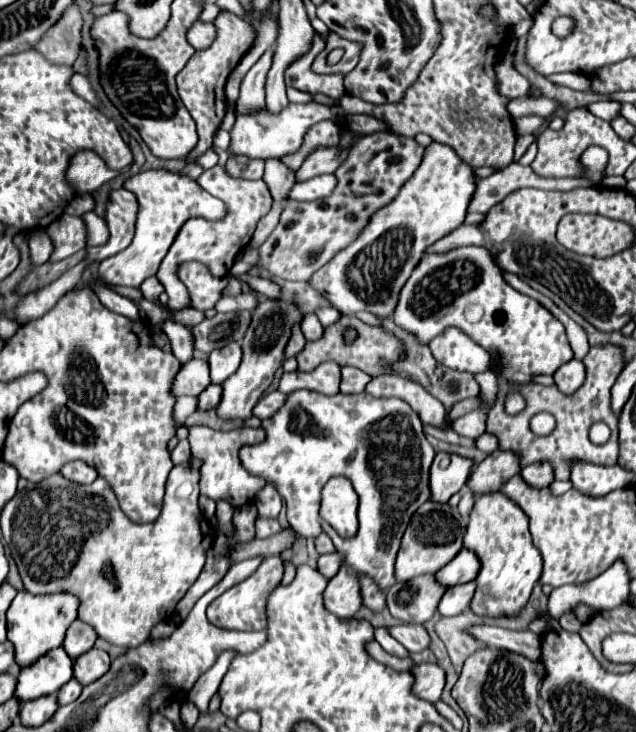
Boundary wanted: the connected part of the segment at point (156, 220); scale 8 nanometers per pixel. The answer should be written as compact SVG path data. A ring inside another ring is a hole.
M163 169L155 171L143 171L131 179L125 181L123 185L131 193L135 193L139 201L139 215L135 223L135 239L133 243L123 249L121 253L101 261L99 265L99 277L109 283L109 285L127 285L127 287L137 287L141 285L147 277L151 277L159 263L163 261L163 255L171 247L175 235L179 233L179 227L183 227L185 221L193 217L205 217L211 221L223 219L225 215L225 205L223 201L211 197L207 191L203 191L193 179L177 173L169 173Z

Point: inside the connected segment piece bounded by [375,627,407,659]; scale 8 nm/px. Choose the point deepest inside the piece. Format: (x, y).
(382, 637)

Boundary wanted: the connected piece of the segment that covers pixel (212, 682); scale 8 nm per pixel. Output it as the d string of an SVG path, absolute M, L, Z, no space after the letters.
M223 651L219 655L219 659L215 661L215 665L199 677L199 681L195 683L195 687L191 689L191 693L187 695L189 701L193 701L197 705L199 711L207 711L207 703L209 699L217 693L219 689L219 683L223 679L223 675L227 673L227 667L231 663L231 659L237 655L237 651Z

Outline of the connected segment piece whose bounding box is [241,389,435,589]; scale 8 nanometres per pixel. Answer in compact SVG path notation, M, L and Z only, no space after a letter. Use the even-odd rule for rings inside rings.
M301 389L287 395L287 403L271 419L263 421L263 429L267 431L267 439L259 445L243 447L241 461L249 473L275 483L277 491L287 503L289 525L303 537L317 537L321 533L319 525L321 489L335 475L347 477L359 495L359 531L351 539L341 539L329 525L325 525L325 533L331 537L335 549L345 555L349 567L365 575L371 575L381 589L391 587L395 583L393 563L399 549L399 541L409 525L411 515L417 511L419 505L429 501L429 467L433 463L435 451L423 435L419 415L403 399L397 397L377 399L369 393L357 395L337 393L327 397L315 391ZM385 491L403 491L403 495L399 495L399 499L389 499L391 495ZM383 507L397 507L397 515L385 513Z

